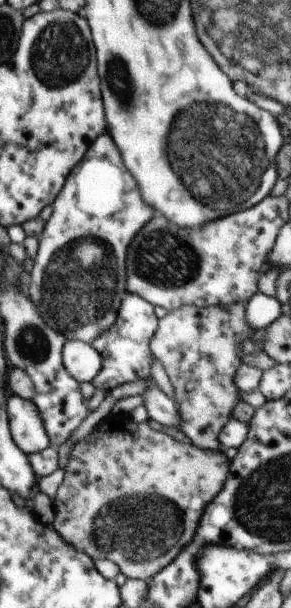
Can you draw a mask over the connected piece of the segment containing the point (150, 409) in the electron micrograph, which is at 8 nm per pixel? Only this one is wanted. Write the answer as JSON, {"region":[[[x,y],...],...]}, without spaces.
{"region":[[[152,377],[145,378],[144,381],[147,383],[147,389],[141,396],[150,421],[161,424],[163,428],[179,429],[179,412],[175,401],[157,386]]]}

